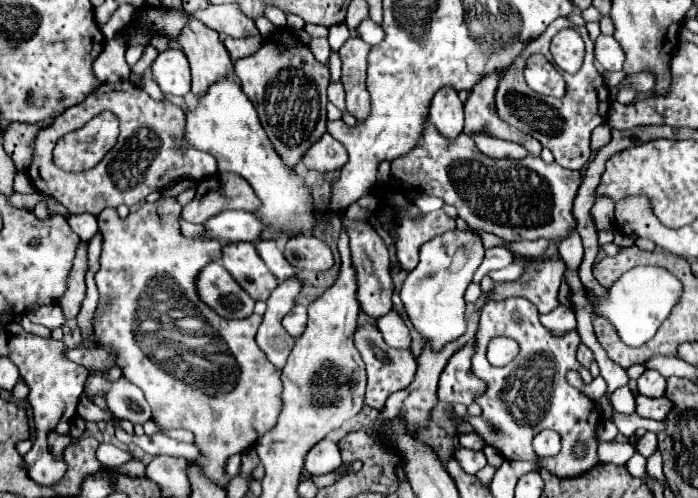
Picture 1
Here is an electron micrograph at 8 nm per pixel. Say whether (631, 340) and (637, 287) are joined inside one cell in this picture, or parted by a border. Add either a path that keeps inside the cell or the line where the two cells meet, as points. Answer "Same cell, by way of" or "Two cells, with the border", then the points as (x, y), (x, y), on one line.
Same cell, by way of (639, 314)

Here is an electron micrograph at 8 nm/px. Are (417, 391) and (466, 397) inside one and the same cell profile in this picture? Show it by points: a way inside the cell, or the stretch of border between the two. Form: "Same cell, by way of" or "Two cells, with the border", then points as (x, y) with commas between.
Two cells, with the border (439, 399), (437, 397), (439, 379), (448, 360), (457, 349), (475, 339)

